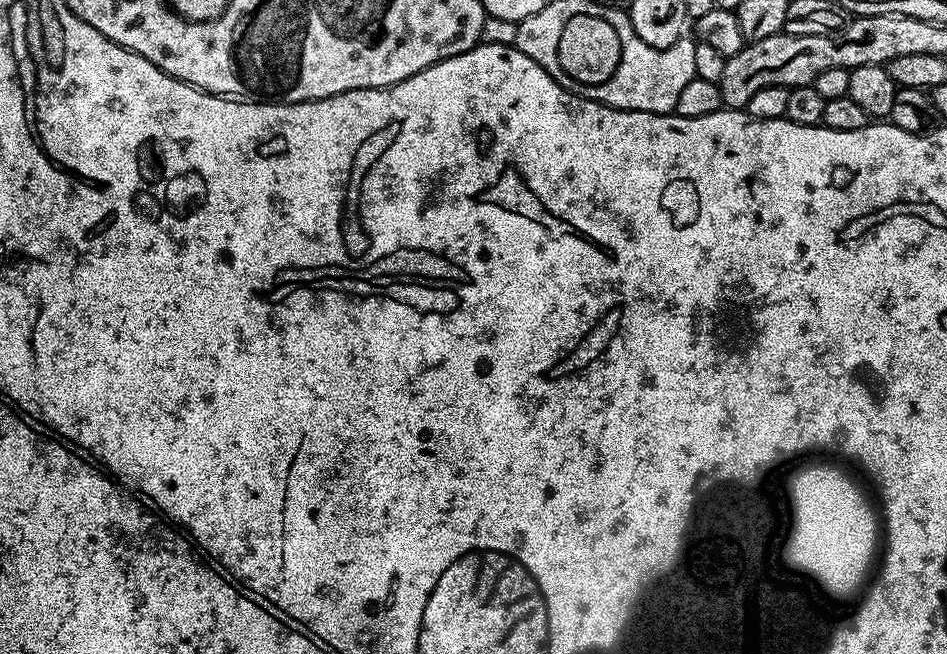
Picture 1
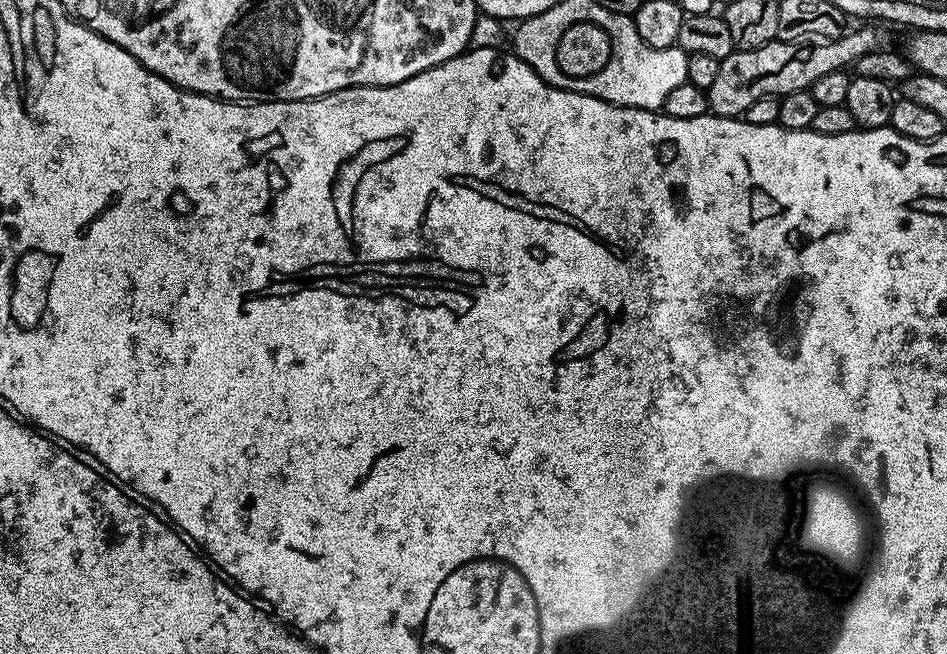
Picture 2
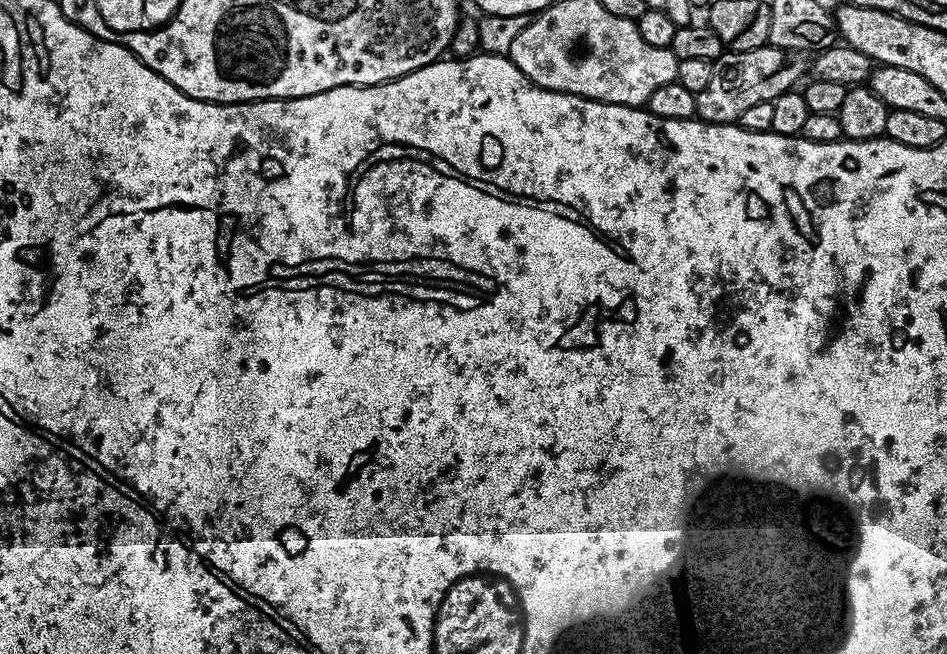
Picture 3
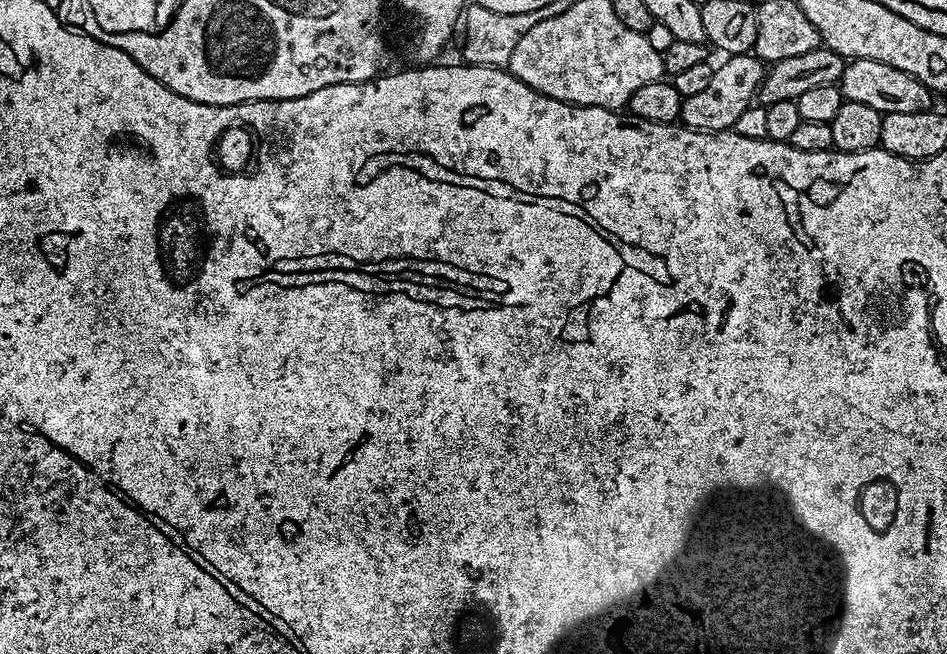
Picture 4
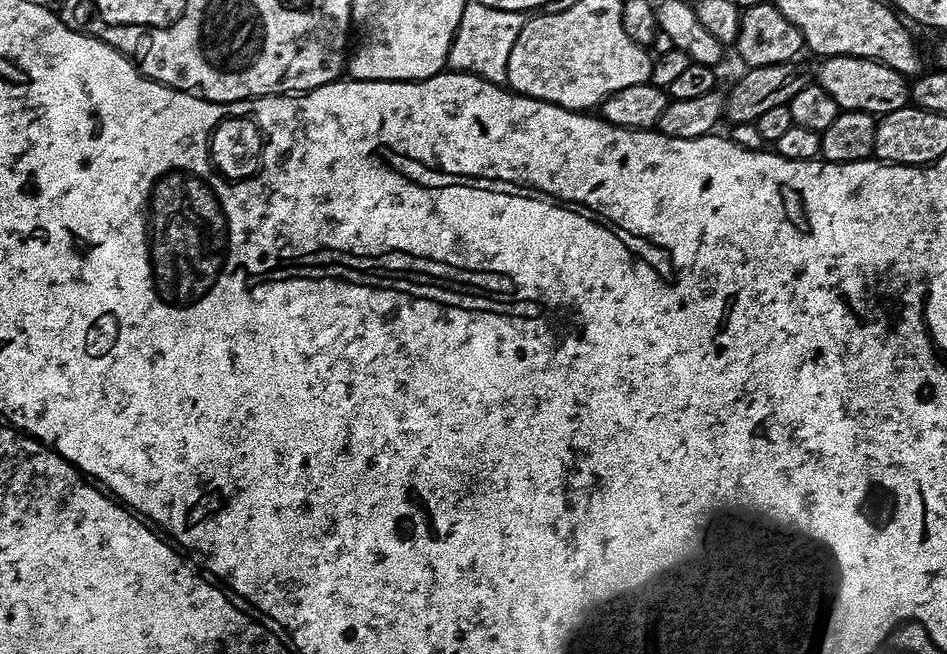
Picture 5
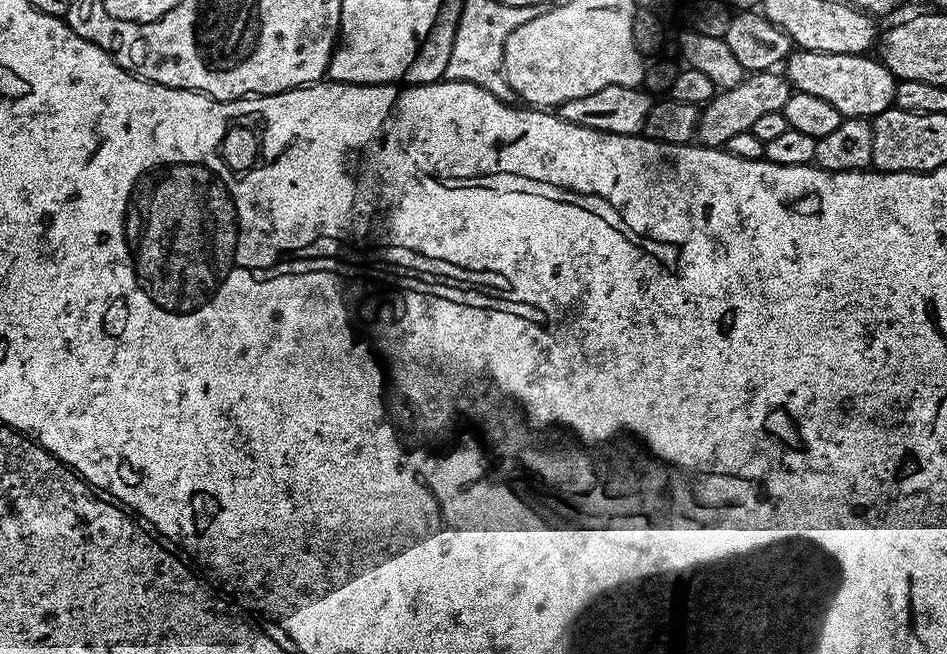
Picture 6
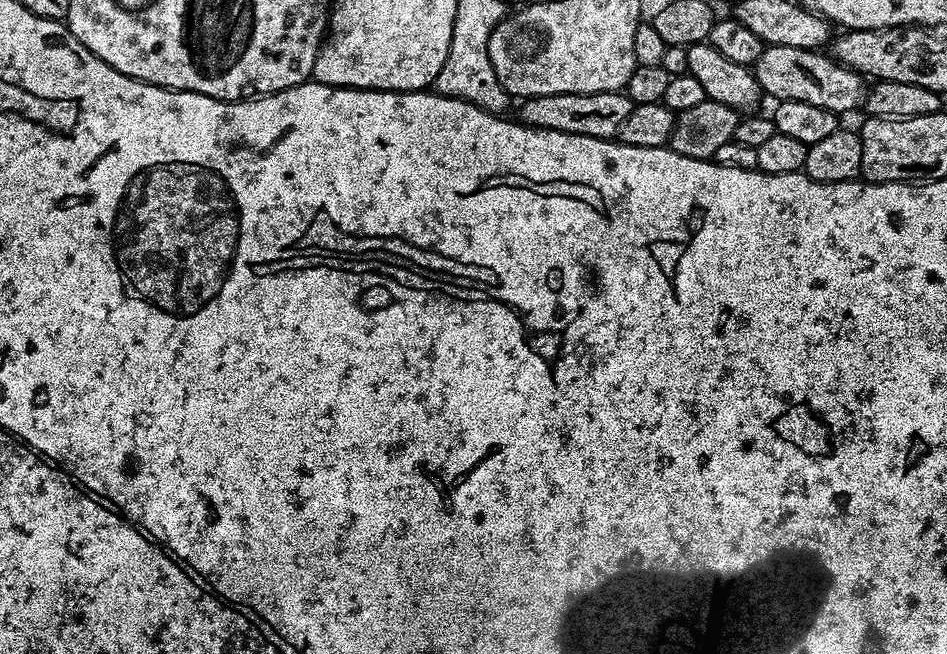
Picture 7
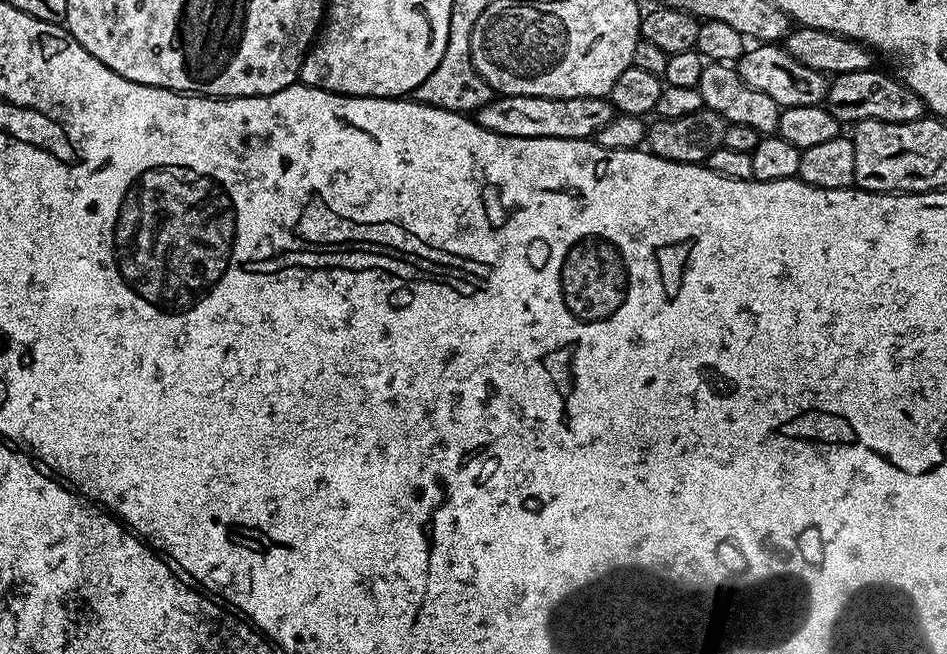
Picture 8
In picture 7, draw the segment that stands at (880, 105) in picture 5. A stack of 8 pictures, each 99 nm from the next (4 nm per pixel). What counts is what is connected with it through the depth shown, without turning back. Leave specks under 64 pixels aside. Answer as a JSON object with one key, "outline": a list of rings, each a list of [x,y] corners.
{"outline":[[[769,44],[754,65],[754,71],[761,93],[765,97],[773,96],[776,102],[811,102],[814,106],[822,106],[822,110],[843,114],[859,109],[866,95],[865,77],[842,66],[831,55],[811,48]]]}

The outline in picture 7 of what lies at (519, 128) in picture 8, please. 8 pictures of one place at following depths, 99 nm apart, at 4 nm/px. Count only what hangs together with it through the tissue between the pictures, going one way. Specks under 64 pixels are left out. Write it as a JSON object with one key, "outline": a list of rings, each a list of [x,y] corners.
{"outline":[[[627,91],[595,92],[594,94],[546,94],[530,96],[523,101],[520,108],[519,123],[528,124],[531,128],[558,130],[570,134],[593,136],[599,140],[610,140],[616,137],[622,122],[630,115],[632,99]]]}

